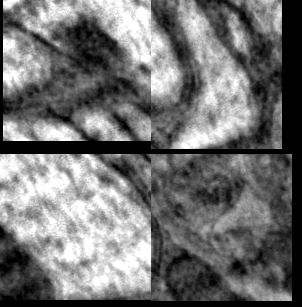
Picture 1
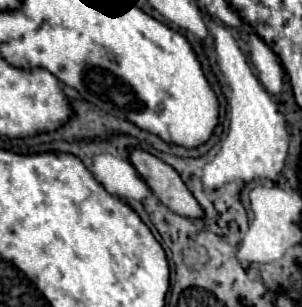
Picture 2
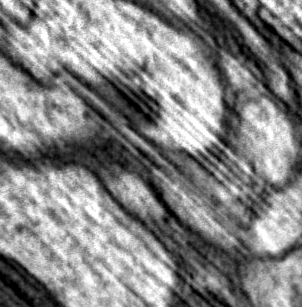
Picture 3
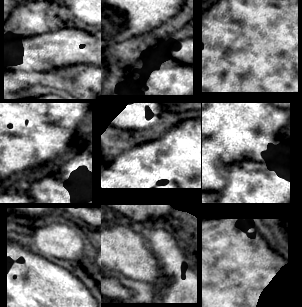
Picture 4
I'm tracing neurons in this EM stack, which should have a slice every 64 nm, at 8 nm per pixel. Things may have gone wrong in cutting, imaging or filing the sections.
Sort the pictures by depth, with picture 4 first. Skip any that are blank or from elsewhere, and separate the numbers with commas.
4, 3, 2, 1

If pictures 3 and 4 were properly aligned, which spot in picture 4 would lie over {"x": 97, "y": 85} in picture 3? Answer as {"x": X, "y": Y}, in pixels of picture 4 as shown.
{"x": 252, "y": 148}

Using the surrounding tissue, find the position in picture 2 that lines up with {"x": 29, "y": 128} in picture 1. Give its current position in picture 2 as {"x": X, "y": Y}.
{"x": 30, "y": 159}

